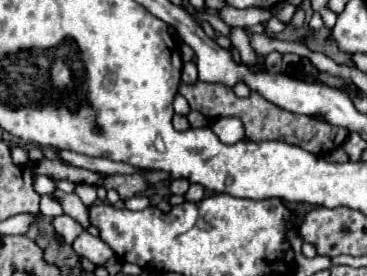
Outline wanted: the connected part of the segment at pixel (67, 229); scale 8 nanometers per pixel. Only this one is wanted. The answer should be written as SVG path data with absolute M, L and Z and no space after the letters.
M60 215L60 217L56 217L56 219L52 221L52 225L54 225L54 229L64 237L64 241L66 241L68 245L70 245L82 231L88 231L88 233L92 233L94 237L100 235L100 231L98 231L94 225L82 227L78 221L74 221L74 219L68 217L68 215Z

